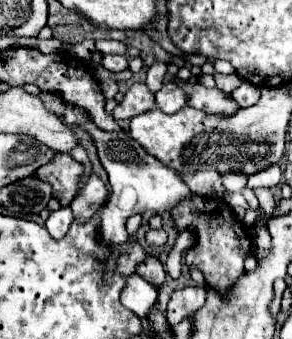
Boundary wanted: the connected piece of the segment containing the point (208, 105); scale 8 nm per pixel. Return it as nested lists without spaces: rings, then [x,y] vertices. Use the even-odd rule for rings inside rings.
[[[177,80],[177,84],[187,92],[189,106],[211,112],[211,114],[233,114],[237,112],[237,102],[221,92],[219,88],[207,88],[203,84],[185,84]]]

